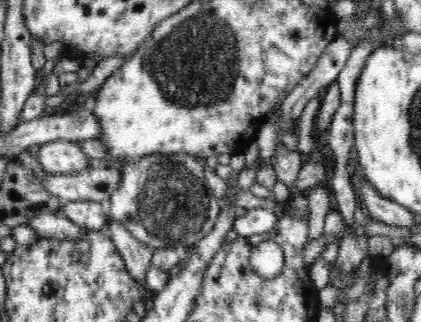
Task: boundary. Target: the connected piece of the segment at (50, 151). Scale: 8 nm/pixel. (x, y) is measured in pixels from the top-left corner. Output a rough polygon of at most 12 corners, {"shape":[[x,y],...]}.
{"shape":[[70,140],[40,145],[36,159],[49,175],[89,169],[89,156]]}

